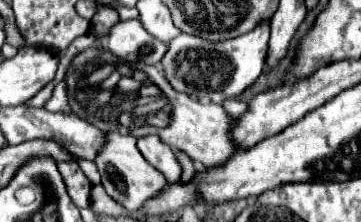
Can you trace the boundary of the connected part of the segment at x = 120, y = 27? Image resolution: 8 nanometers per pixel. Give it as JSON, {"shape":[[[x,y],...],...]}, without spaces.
{"shape":[[[138,19],[118,21],[110,33],[106,49],[122,61],[158,65],[166,53],[166,45],[152,37]]]}

